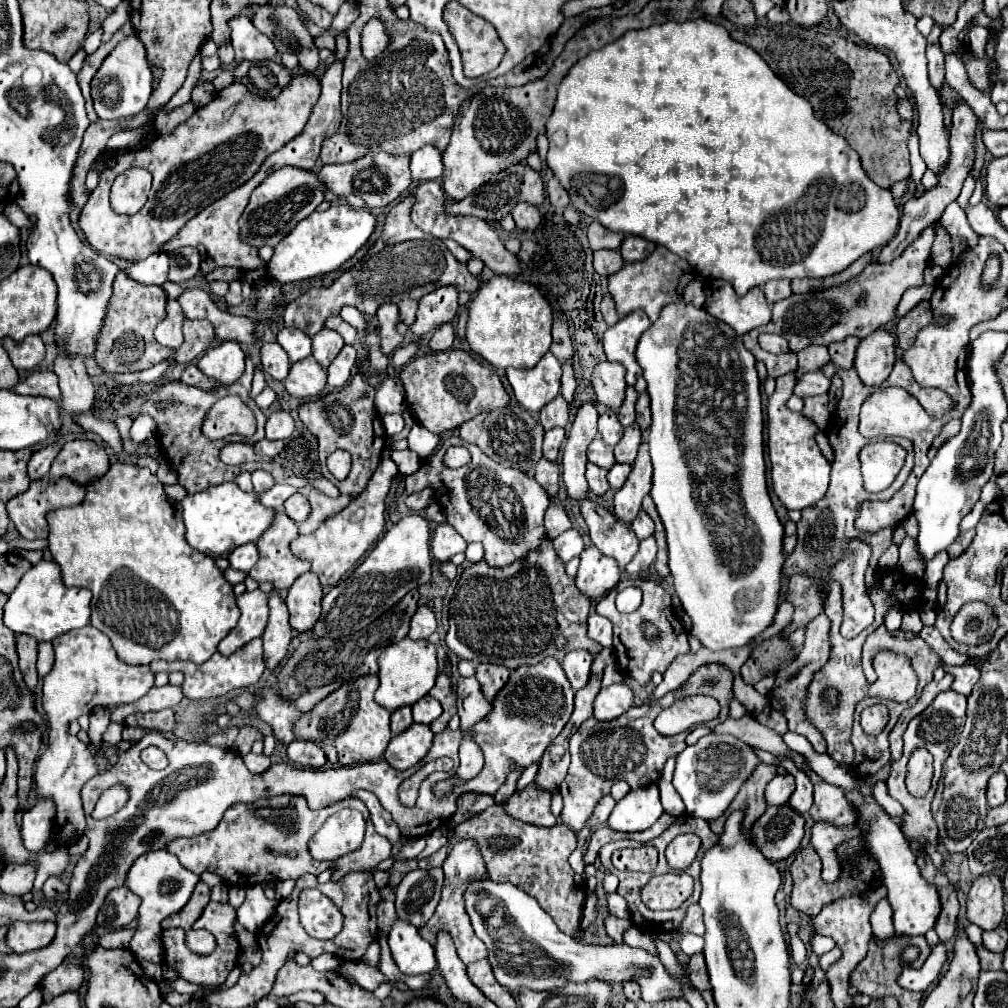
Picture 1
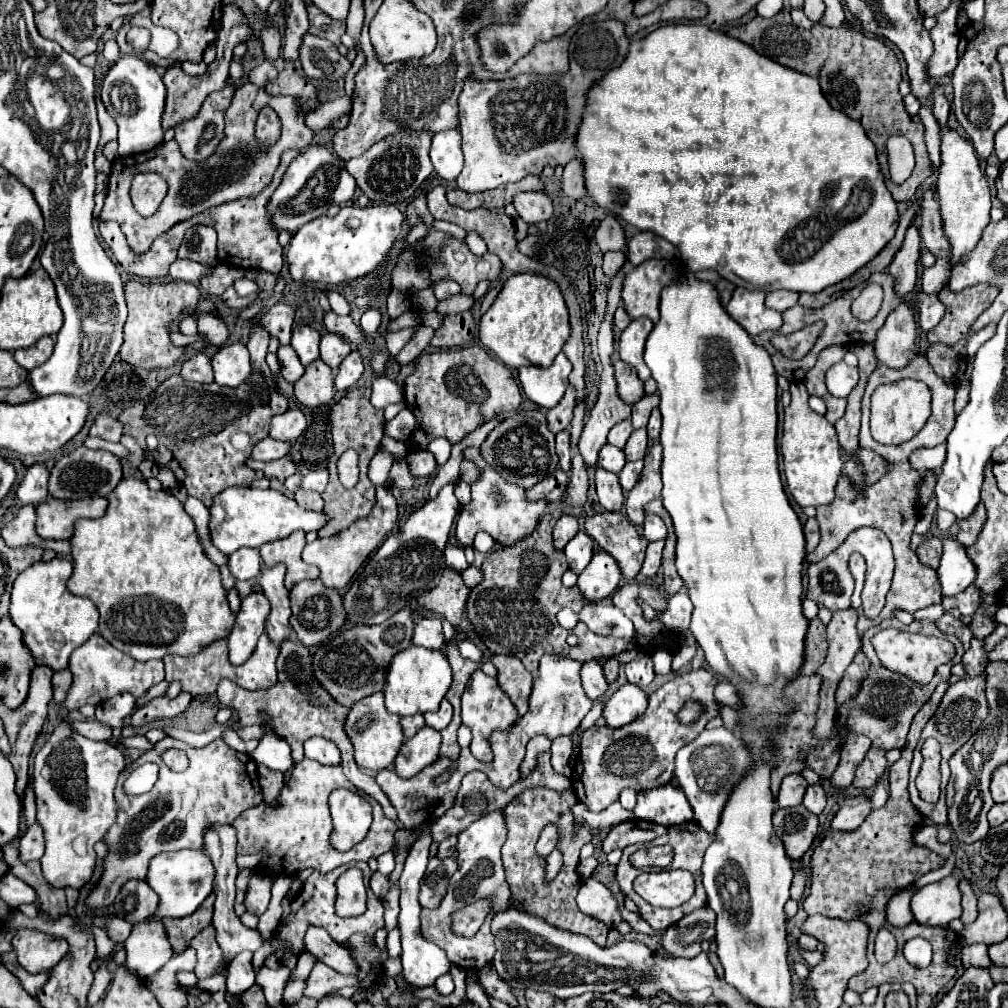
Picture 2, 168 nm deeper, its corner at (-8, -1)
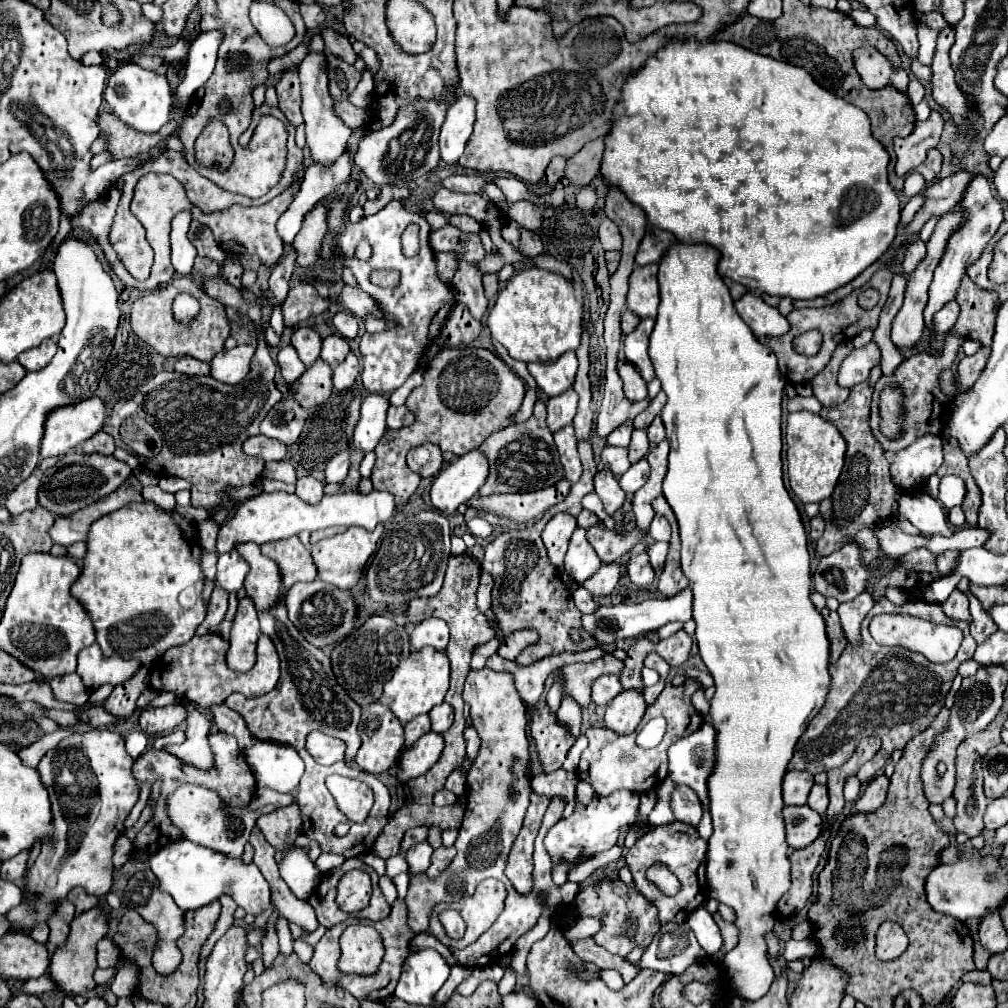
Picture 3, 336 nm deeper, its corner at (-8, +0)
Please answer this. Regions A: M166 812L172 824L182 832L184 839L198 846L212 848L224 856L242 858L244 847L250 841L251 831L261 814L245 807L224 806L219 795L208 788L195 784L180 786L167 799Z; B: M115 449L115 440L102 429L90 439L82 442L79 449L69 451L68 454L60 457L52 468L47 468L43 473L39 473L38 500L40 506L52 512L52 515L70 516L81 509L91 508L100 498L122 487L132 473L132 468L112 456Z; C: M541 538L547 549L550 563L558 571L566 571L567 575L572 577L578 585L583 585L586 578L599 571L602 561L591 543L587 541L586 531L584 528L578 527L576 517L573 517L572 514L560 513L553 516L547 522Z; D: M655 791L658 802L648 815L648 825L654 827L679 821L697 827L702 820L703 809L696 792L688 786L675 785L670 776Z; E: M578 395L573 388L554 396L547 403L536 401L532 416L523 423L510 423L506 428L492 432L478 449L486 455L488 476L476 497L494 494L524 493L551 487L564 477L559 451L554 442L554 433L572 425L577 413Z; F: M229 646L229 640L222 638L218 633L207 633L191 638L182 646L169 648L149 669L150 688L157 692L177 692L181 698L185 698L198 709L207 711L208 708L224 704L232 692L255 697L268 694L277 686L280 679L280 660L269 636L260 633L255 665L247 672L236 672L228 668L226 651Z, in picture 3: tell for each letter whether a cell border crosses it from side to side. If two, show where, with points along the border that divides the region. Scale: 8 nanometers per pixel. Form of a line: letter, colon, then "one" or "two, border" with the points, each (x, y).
A: one
B: two, border (77, 449), (83, 452), (96, 451), (100, 454), (111, 455)
C: two, border (577, 526), (572, 532), (567, 545), (563, 558), (563, 569)
D: two, border (675, 785), (669, 792), (668, 797), (669, 807), (674, 820)
E: two, border (546, 404), (545, 423), (554, 432)
F: one

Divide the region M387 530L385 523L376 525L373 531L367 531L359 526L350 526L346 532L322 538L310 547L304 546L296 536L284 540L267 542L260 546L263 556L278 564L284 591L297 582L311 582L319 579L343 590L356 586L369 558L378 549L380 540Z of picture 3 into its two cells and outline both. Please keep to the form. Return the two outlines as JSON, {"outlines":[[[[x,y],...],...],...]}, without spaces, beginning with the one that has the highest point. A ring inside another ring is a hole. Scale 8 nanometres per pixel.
{"outlines":[[[[385,523],[376,525],[373,531],[367,531],[359,526],[350,526],[346,532],[322,538],[311,545],[310,553],[317,568],[318,579],[343,590],[356,586],[369,558],[377,551],[386,530]]],[[[296,536],[284,540],[267,542],[260,546],[263,556],[278,564],[284,591],[297,582],[311,582],[318,579],[310,547],[304,546]]]]}

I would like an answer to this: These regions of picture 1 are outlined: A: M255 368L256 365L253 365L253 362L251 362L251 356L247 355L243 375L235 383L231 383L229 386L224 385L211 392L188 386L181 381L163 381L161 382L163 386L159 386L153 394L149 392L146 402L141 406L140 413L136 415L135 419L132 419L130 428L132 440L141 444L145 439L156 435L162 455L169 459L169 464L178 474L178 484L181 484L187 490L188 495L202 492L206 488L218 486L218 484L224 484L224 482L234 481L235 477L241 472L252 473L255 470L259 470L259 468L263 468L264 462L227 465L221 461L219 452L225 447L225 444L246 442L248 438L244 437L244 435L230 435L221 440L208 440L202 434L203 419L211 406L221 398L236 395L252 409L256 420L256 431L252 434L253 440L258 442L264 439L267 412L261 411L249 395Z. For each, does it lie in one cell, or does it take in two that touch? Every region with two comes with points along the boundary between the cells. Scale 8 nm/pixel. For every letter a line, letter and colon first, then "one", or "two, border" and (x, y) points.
A: two, border (139, 414), (146, 413), (154, 419), (156, 434)

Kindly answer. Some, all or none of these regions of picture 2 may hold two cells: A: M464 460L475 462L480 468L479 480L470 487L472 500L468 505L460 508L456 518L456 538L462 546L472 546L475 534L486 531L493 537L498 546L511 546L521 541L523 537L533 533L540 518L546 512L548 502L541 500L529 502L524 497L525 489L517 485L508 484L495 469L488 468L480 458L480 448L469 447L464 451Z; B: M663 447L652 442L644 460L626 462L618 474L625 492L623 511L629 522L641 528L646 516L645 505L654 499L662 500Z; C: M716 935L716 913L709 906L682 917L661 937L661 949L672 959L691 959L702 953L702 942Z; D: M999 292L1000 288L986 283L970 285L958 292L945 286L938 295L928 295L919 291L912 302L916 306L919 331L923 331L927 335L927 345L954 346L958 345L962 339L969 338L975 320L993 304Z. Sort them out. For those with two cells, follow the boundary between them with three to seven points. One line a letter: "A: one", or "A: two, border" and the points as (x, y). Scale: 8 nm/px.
A: one
B: two, border (644, 460), (639, 477), (634, 485), (625, 493)
C: one
D: two, border (938, 295), (937, 298), (945, 306), (945, 312), (941, 320), (926, 333)

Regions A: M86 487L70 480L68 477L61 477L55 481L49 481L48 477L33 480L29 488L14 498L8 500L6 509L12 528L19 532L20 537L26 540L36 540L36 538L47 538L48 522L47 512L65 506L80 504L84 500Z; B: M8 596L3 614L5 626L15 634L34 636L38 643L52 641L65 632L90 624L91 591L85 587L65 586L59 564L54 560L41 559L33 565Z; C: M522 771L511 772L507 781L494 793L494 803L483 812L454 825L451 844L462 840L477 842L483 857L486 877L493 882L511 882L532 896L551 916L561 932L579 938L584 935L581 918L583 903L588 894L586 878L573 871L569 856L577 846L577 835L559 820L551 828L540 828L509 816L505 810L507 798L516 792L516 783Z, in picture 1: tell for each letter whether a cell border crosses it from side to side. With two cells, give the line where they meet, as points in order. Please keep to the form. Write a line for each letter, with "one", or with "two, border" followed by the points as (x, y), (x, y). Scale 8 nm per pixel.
A: one
B: one
C: one

